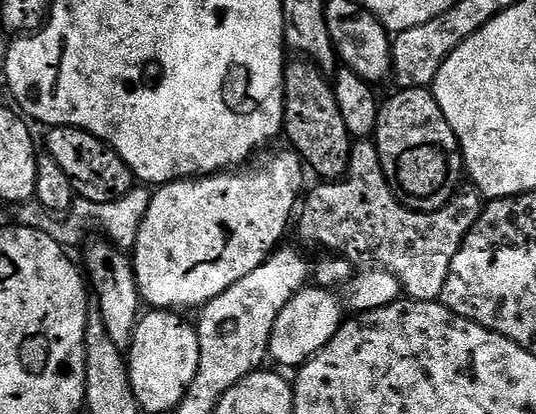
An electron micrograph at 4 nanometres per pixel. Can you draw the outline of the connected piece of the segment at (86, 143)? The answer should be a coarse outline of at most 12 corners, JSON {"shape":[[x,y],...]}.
{"shape":[[56,125],[46,154],[80,198],[105,204],[137,178],[88,129]]}

